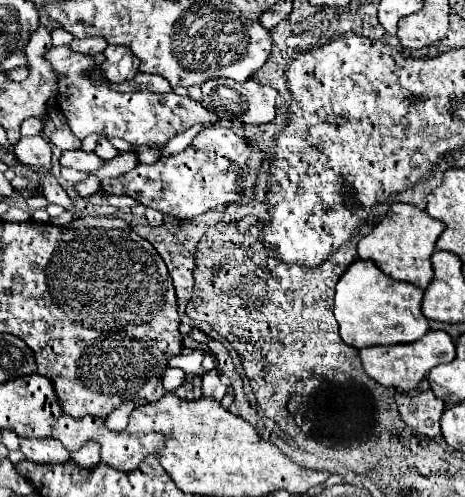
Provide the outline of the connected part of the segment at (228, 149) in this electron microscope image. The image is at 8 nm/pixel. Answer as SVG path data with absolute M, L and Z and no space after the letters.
M209 126L199 132L183 152L161 156L155 164L137 164L137 168L119 178L121 188L113 188L113 182L103 182L101 188L105 194L119 190L141 200L147 208L191 220L199 216L199 208L215 210L229 204L249 204L255 194L255 182L263 160L265 152L257 144L237 136L227 126Z

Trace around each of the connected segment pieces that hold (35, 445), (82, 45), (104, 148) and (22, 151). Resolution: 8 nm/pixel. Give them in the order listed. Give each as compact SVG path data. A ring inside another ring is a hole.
M53 436L45 438L19 438L19 448L25 454L27 460L33 460L37 464L63 464L69 460L69 450L63 448L59 440L53 440Z
M75 38L69 44L69 48L73 48L73 52L81 52L85 56L97 56L97 54L101 54L107 48L107 44L101 38L83 38L83 40Z
M101 138L99 142L97 142L97 148L95 148L95 154L97 156L101 156L103 160L111 160L113 156L117 156L117 148L113 148L113 144L107 140L107 138Z
M29 136L21 138L15 144L15 156L21 164L31 166L35 170L51 172L51 144L43 140L41 136Z

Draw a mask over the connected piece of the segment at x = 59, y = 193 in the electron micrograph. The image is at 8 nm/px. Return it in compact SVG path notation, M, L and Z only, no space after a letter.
M39 178L41 186L43 186L43 194L49 202L63 206L65 210L71 210L71 198L67 196L67 192L63 190L63 186L57 182L57 178Z

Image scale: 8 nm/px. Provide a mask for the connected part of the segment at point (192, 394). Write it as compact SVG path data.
M185 374L183 384L171 390L171 394L183 400L199 400L201 398L201 374Z

